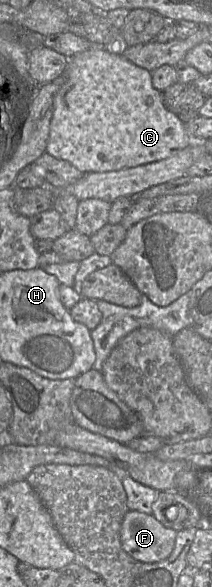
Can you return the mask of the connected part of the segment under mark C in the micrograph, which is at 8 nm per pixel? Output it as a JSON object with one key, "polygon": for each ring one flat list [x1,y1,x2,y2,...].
{"polygon":[[91,46,69,58,65,82,54,98,46,147,50,155,68,161,84,173,110,172,164,160,192,142,186,125,164,106,163,92,153,87,151,72,101,46]]}

